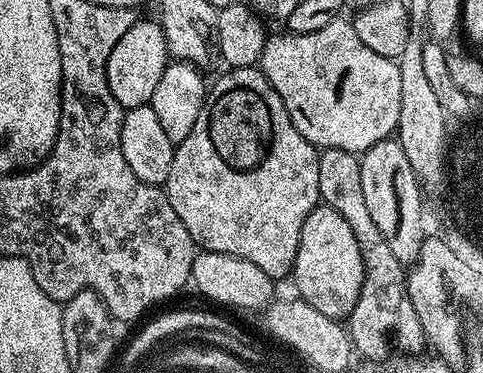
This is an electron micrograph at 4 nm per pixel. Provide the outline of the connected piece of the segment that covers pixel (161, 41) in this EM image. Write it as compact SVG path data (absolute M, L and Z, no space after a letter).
M138 20L131 28L127 28L127 32L123 32L123 36L119 36L119 44L111 48L111 56L107 60L107 84L111 88L111 96L115 96L124 111L150 105L155 88L170 61L171 55L160 21Z

